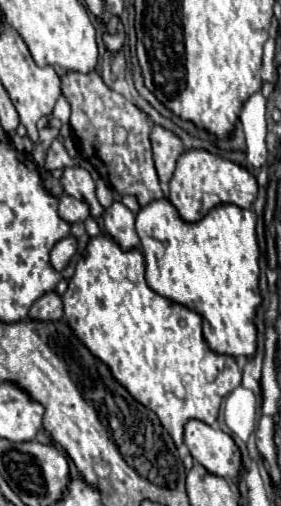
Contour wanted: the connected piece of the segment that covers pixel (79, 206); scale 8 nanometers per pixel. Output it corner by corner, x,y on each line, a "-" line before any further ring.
61,195
59,199
59,217
63,217
69,223
79,223
89,217
89,205
85,201
79,201
69,195

